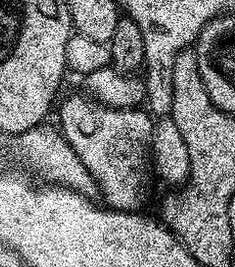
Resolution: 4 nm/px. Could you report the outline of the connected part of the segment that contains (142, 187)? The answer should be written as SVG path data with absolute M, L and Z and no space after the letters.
M91 97L84 99L68 99L61 102L59 130L64 140L78 153L84 170L92 174L99 194L104 194L103 202L117 211L135 211L143 208L148 199L148 178L153 178L152 165L152 128L154 119L147 110L136 107L106 107Z

